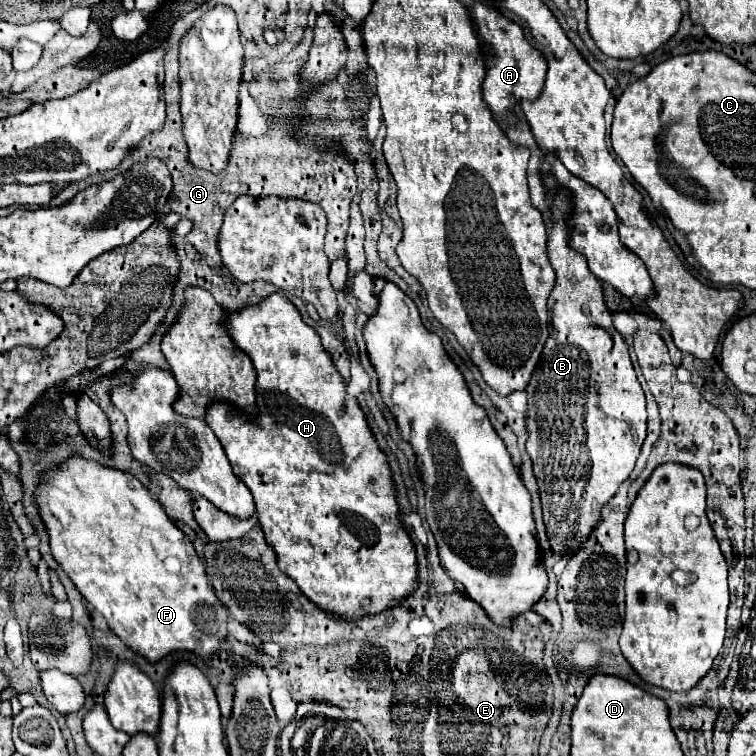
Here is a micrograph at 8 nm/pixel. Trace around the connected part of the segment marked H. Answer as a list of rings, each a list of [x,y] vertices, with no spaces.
[[[275,292],[269,294],[267,300],[259,300],[259,304],[249,304],[249,308],[243,308],[243,312],[229,312],[225,318],[225,326],[227,332],[233,340],[233,344],[245,352],[255,370],[257,370],[257,414],[247,414],[241,408],[235,408],[235,404],[227,404],[227,402],[217,402],[207,406],[207,414],[205,420],[211,426],[211,430],[215,432],[215,436],[219,438],[231,466],[233,472],[237,474],[239,480],[243,480],[243,484],[251,490],[253,500],[255,500],[255,510],[257,510],[257,520],[263,528],[263,534],[267,538],[267,542],[273,546],[275,554],[277,554],[277,564],[279,568],[291,576],[297,586],[301,588],[301,592],[315,604],[319,604],[319,608],[327,610],[327,612],[335,612],[341,614],[345,618],[361,618],[363,614],[377,614],[385,608],[397,606],[405,596],[409,596],[415,588],[417,588],[417,562],[415,562],[415,548],[411,538],[407,536],[407,532],[403,530],[401,522],[399,522],[399,508],[395,502],[395,488],[393,488],[393,480],[391,480],[391,472],[385,460],[385,454],[379,450],[363,410],[359,408],[357,400],[353,396],[349,396],[345,392],[345,384],[343,378],[339,376],[339,372],[333,366],[331,356],[323,350],[319,334],[307,326],[301,318],[301,314],[297,312],[297,308],[285,298],[283,292]]]

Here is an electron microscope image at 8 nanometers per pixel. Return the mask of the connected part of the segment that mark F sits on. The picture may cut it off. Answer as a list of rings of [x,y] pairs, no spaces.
[[[75,454],[39,476],[35,506],[47,528],[53,558],[129,648],[151,662],[173,650],[191,650],[205,658],[219,650],[219,642],[227,636],[227,610],[209,588],[205,568],[189,538],[167,518],[155,494],[135,476]]]

